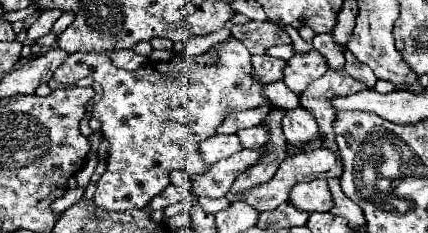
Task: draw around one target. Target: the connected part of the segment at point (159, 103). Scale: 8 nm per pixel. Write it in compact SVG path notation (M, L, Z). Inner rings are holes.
M229 36L225 42L213 46L209 56L217 58L215 64L211 66L201 66L195 62L195 58L185 56L185 60L175 62L145 62L139 70L121 70L115 68L109 58L103 54L81 54L75 52L71 54L53 74L53 80L63 84L63 86L73 86L79 78L93 78L103 90L101 100L93 106L91 114L101 122L101 134L109 142L109 154L107 154L107 170L97 182L97 192L95 192L95 206L103 210L131 210L131 208L143 208L147 202L163 192L163 188L169 184L169 170L185 170L187 174L195 176L205 172L209 166L203 162L197 154L197 144L209 136L215 134L215 128L229 116L231 112L243 112L249 108L257 106L267 106L267 100L263 100L263 84L253 78L251 72L251 54L247 48L233 36Z

